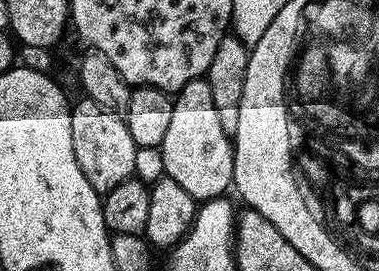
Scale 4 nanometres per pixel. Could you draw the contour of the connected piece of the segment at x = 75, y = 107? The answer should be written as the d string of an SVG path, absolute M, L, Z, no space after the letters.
M83 96L82 101L74 101L68 116L72 119L72 151L76 151L76 163L80 163L80 171L84 171L84 179L92 183L98 194L104 195L112 191L112 187L124 183L134 176L136 167L136 151L138 144L132 139L132 131L128 131L125 120L110 109L100 107L92 98Z

